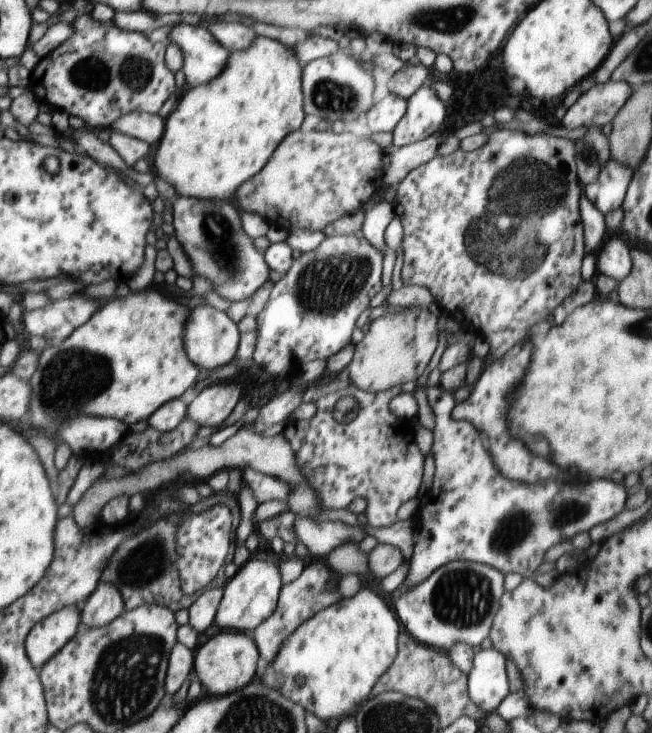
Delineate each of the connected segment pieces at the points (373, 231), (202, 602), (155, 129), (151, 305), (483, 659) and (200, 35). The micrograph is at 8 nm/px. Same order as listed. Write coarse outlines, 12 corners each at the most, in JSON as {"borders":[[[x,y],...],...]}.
{"borders":[[[380,202],[367,210],[362,236],[383,252],[382,234],[394,217],[392,203]],[[224,587],[200,593],[189,625],[203,632],[216,622]],[[123,114],[110,129],[157,144],[166,120],[159,114]],[[155,288],[40,353],[30,431],[148,421],[202,376]],[[473,654],[467,687],[483,714],[510,693],[503,656]],[[175,24],[167,38],[184,54],[189,88],[209,84],[231,51],[209,26]]]}

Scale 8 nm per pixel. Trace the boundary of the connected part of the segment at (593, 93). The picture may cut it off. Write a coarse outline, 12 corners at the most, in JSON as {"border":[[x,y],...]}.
{"border":[[595,83],[567,109],[561,125],[601,127],[632,88]]}

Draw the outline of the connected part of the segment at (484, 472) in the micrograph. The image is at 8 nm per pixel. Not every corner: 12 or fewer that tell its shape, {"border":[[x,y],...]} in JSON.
{"border":[[452,393],[397,598],[448,562],[531,579],[547,548],[619,514],[608,478],[529,488],[495,472]]}

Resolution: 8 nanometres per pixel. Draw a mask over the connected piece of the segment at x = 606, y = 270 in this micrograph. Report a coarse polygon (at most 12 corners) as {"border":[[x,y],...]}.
{"border":[[619,237],[603,241],[598,272],[617,283],[629,274],[629,248]]}

